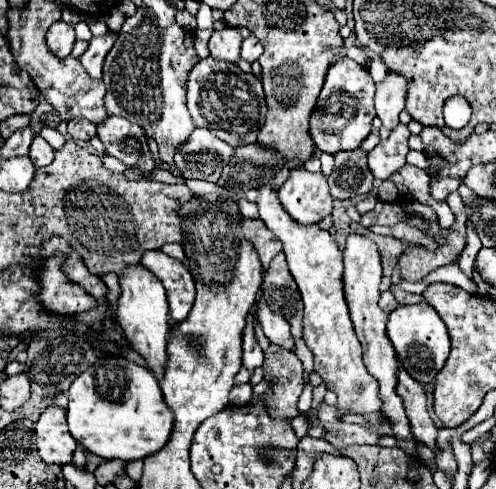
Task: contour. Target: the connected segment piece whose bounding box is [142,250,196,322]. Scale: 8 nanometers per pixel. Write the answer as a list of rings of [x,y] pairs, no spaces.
[[[160,250],[146,252],[142,256],[142,266],[148,268],[164,284],[174,320],[182,322],[192,310],[194,294],[196,294],[190,270],[182,262],[166,256]]]

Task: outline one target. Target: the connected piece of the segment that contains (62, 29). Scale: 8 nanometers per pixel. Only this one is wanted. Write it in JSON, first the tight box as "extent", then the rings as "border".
{"extent":[46,20,74,58],"border":[[[58,20],[54,22],[48,32],[46,32],[46,44],[50,48],[50,52],[58,58],[66,58],[70,56],[72,52],[72,46],[74,46],[74,28],[68,26],[66,22]]]}

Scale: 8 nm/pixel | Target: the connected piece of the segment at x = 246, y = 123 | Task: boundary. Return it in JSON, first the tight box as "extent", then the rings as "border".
{"extent":[188,56,266,146],"border":[[[212,56],[200,60],[188,78],[188,110],[200,128],[208,128],[216,138],[230,146],[254,144],[266,120],[266,100],[262,82],[254,74],[242,72],[236,64],[216,60]]]}

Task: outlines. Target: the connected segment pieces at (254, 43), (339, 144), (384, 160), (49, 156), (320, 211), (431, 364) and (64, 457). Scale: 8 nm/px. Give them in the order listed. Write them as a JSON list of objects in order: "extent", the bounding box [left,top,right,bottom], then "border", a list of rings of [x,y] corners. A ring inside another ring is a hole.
[{"extent":[242,36,264,62],"border":[[[248,36],[244,42],[242,42],[242,58],[246,60],[246,62],[254,62],[254,60],[258,60],[258,56],[262,54],[264,50],[262,50],[262,44],[258,42],[258,38],[256,36]]]},{"extent":[310,58,376,154],"border":[[[350,58],[334,62],[330,66],[330,72],[326,74],[326,82],[314,108],[314,116],[310,116],[310,134],[314,136],[316,148],[328,154],[360,148],[362,140],[370,134],[372,120],[376,116],[374,92],[376,86],[364,66],[356,64]]]},{"extent":[368,124,408,180],"border":[[[400,124],[398,130],[394,130],[388,136],[388,140],[380,142],[374,150],[368,152],[368,166],[376,180],[388,180],[396,170],[400,170],[406,164],[408,136],[408,126]]]},{"extent":[30,136,54,168],"border":[[[34,136],[32,140],[32,146],[30,146],[30,160],[34,162],[34,166],[42,168],[42,166],[48,166],[52,160],[54,160],[54,150],[52,146],[42,138],[42,136]]]},{"extent":[276,168,332,224],"border":[[[306,168],[290,170],[288,180],[276,194],[284,210],[300,224],[316,224],[332,212],[332,196],[326,178]]]},{"extent":[388,304,450,384],"border":[[[414,304],[414,306],[398,306],[390,316],[388,316],[388,338],[392,346],[396,348],[398,360],[402,366],[408,370],[408,374],[418,380],[420,384],[430,384],[434,382],[436,374],[442,370],[448,352],[450,352],[450,338],[446,324],[438,316],[438,312],[426,304]]]},{"extent":[36,404,76,464],"border":[[[56,404],[48,406],[36,422],[38,454],[46,464],[68,464],[76,450],[76,440],[68,432],[66,412]]]}]

